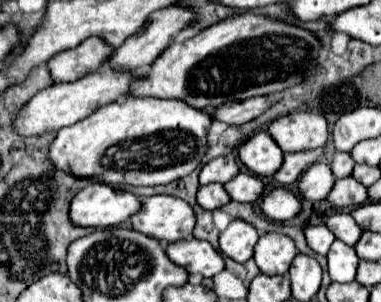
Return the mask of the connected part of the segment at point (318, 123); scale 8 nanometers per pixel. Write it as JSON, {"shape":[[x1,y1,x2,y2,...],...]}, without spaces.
{"shape":[[292,112,276,118,266,132,282,152,302,152,322,148,328,140,328,124,322,114]]}

